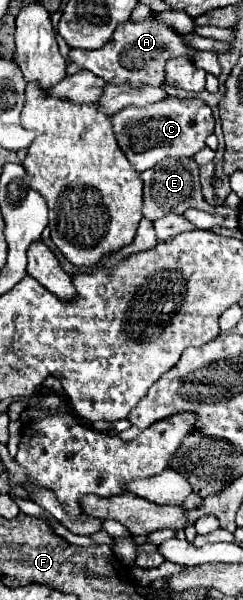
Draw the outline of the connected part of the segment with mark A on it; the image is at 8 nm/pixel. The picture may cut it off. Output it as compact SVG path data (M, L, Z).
M150 16L140 22L126 20L126 24L118 24L108 44L104 44L102 48L94 52L82 52L80 48L70 50L72 62L76 62L82 70L90 70L110 84L130 84L134 88L162 86L166 60L178 58L178 56L190 58L196 68L202 68L208 74L214 74L214 76L220 74L220 62L218 62L216 52L200 52L200 50L186 46L184 38L172 28L168 28L162 20L156 20L156 16Z

